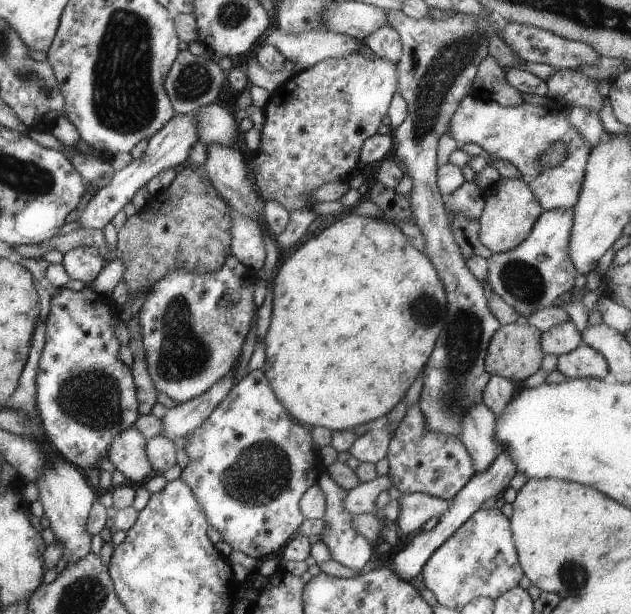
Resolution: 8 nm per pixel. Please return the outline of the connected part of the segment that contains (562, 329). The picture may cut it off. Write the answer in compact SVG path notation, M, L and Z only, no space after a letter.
M571 320L554 325L543 333L542 349L546 354L565 355L577 349L582 342L581 333Z

